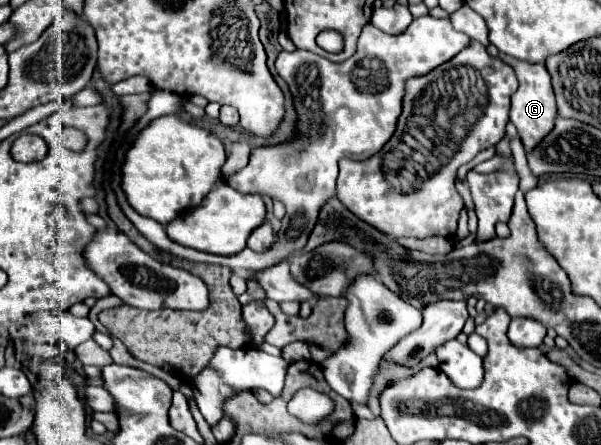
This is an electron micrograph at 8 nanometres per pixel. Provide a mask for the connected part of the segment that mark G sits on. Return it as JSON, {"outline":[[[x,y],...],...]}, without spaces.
{"outline":[[[500,53],[499,57],[515,69],[515,75],[519,81],[519,87],[511,97],[511,123],[517,127],[517,133],[521,135],[525,151],[529,151],[553,129],[553,123],[555,123],[557,107],[555,107],[551,77],[545,63],[525,63],[504,53]]]}

